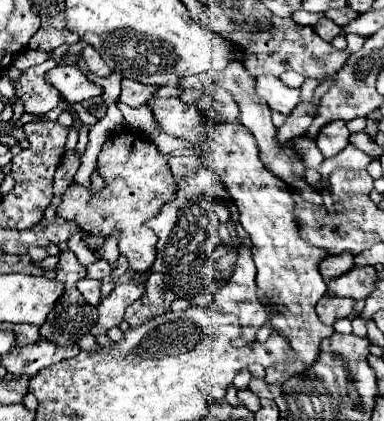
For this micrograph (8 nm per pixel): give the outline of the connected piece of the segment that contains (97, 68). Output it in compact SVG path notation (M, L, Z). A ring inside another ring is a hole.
M85 46L85 48L81 50L81 56L83 56L89 72L93 72L95 76L109 76L109 74L111 74L111 70L107 68L107 64L101 60L99 54L95 54L95 50L93 50L91 46Z

